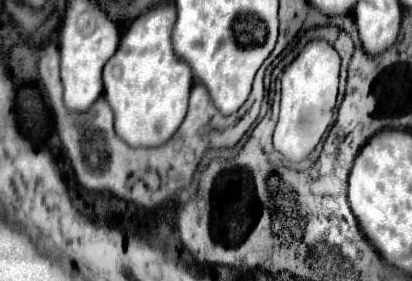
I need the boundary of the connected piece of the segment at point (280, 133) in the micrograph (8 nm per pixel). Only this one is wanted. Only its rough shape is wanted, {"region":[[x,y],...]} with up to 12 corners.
{"region":[[311,41],[283,71],[273,147],[303,161],[333,119],[339,55]]}

